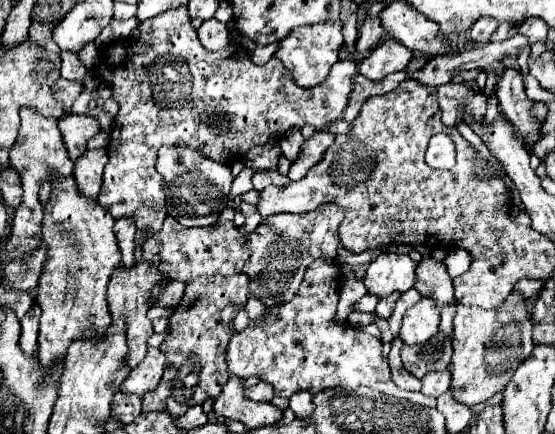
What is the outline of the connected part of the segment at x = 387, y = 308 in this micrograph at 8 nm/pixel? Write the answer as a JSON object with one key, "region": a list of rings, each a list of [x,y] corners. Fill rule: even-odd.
{"region":[[[393,293],[393,295],[389,295],[389,297],[379,299],[375,313],[377,313],[381,319],[389,319],[389,315],[393,313],[393,307],[395,307],[395,301],[399,299],[399,295],[401,295],[401,293]]]}

